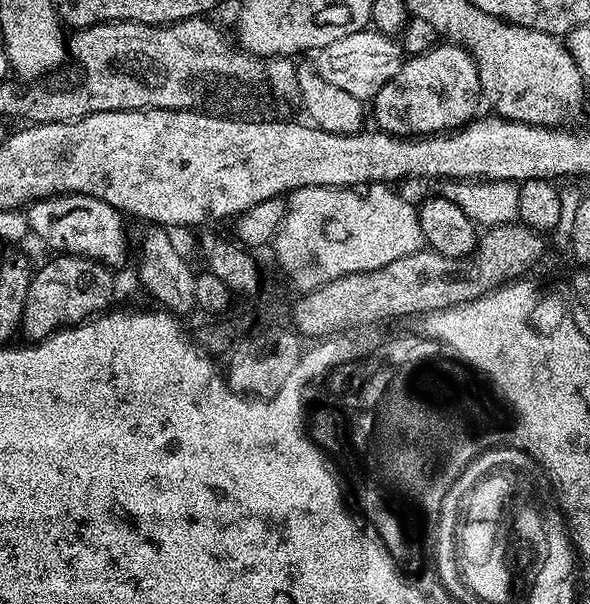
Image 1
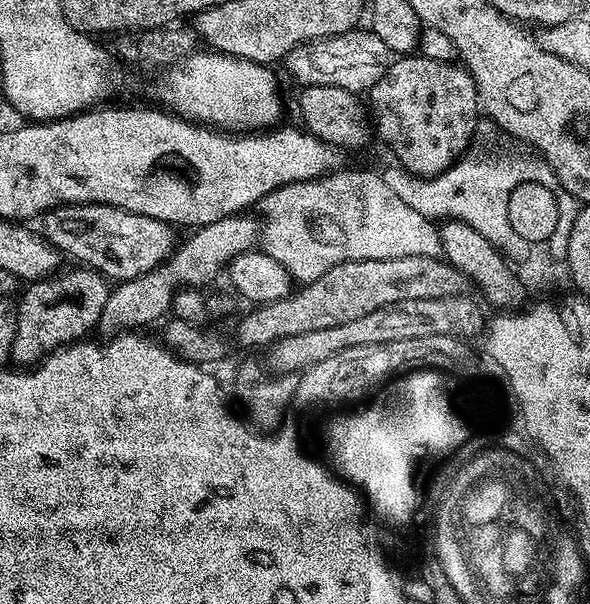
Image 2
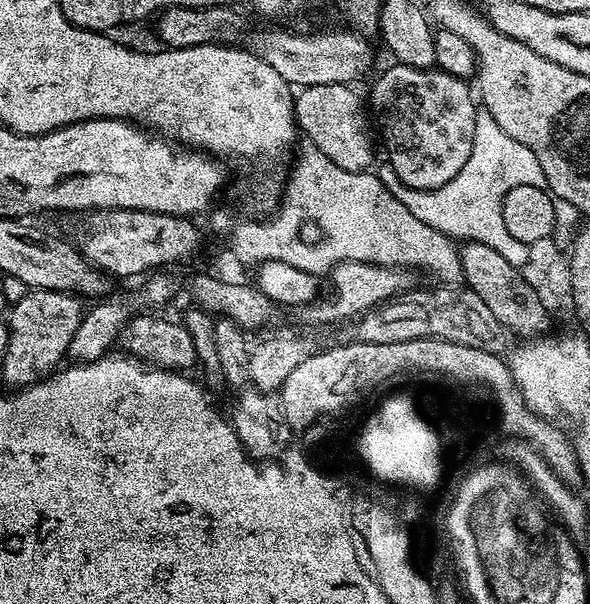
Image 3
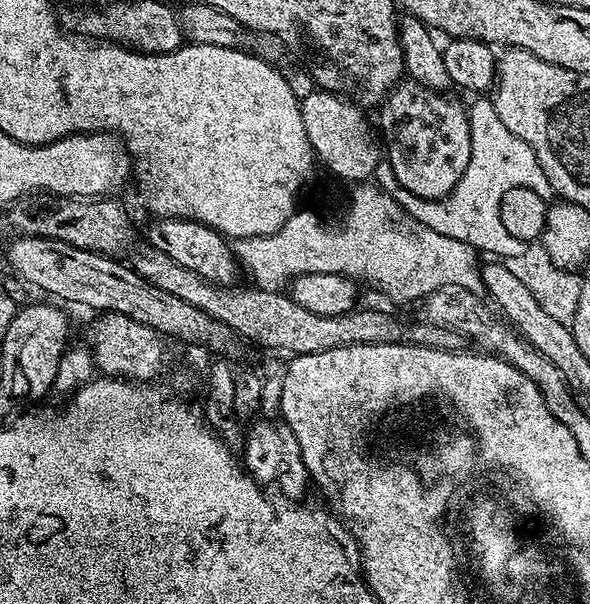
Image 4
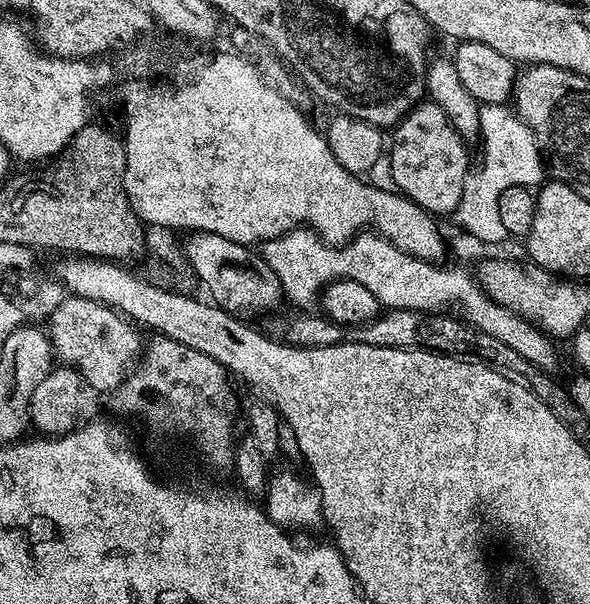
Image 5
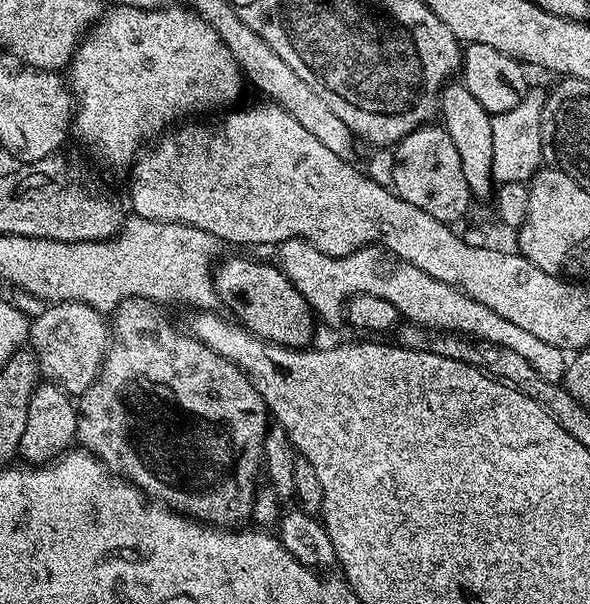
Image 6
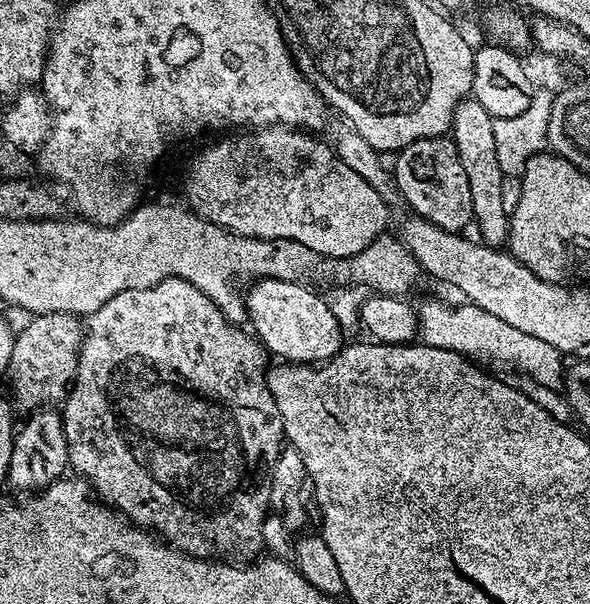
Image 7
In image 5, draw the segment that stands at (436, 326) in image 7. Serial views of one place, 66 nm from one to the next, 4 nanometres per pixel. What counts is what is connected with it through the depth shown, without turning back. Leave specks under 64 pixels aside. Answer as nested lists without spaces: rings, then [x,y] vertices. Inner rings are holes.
[[[301,226],[284,236],[263,241],[263,248],[262,259],[277,276],[283,295],[300,307],[297,309],[311,309],[308,307],[317,303],[318,293],[332,281],[353,280],[366,286],[366,290],[370,290],[385,309],[440,314],[447,309],[444,308],[447,304],[456,300],[455,311],[467,323],[491,337],[502,339],[507,345],[518,346],[522,350],[528,348],[528,352],[550,352],[555,348],[551,339],[535,325],[491,300],[473,273],[471,276],[460,268],[443,268],[443,263],[414,258],[371,230],[361,231],[343,246],[333,246]]]

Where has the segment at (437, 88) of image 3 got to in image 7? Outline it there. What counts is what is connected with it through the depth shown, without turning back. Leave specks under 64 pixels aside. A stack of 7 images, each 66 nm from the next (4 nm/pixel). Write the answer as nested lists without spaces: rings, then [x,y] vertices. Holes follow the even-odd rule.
[[[435,136],[419,140],[401,148],[395,160],[396,190],[419,219],[429,220],[444,231],[457,234],[473,223],[470,187],[453,139]]]

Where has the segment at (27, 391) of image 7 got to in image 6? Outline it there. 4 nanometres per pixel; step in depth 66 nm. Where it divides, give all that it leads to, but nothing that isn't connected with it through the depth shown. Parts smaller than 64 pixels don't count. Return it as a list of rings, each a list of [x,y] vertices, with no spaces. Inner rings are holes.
[[[76,300],[52,302],[37,320],[31,321],[30,344],[38,361],[41,377],[52,382],[62,381],[64,392],[79,398],[96,381],[100,362],[108,352],[110,324],[101,313]]]

